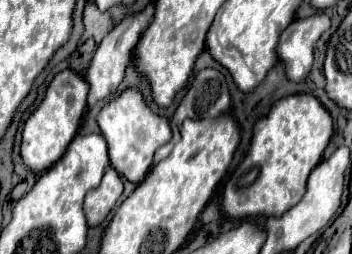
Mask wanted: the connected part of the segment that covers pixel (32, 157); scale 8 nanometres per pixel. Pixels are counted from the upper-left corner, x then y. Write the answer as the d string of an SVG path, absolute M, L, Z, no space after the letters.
M64 70L54 76L54 80L50 82L50 86L46 90L42 104L36 108L36 112L24 124L20 156L22 156L24 166L30 172L42 174L48 168L52 168L52 164L56 164L56 160L60 160L60 156L64 156L64 152L66 152L70 140L74 138L74 134L78 132L78 126L86 112L86 96L88 96L88 84L74 70Z

